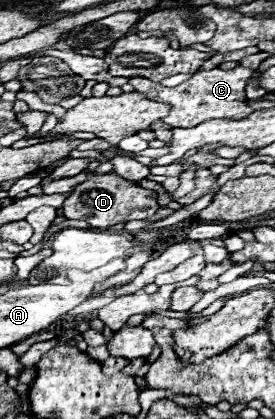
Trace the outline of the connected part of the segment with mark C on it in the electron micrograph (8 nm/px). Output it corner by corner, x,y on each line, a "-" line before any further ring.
238,66
234,70
214,68
214,70
196,72
190,80
186,80
174,88
166,88
162,84
148,80
148,78
130,78
130,84
134,86
136,92
144,94
146,98
156,100
156,102
164,102
170,106
170,114
162,120
164,124
176,126
176,128
192,128
192,126
198,126
206,120
214,120
220,116
226,116
228,120
242,120
242,118
250,116
252,108
246,102
244,86
252,74
254,74
254,70

